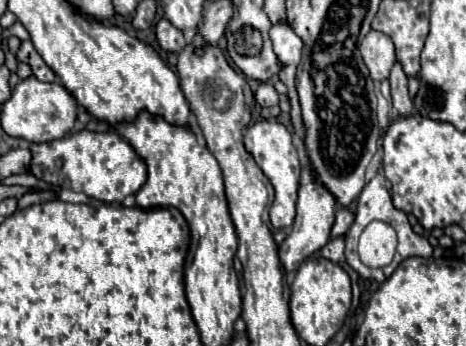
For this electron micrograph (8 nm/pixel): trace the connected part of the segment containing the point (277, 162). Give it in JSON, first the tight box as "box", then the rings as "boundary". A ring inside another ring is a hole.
{"box":[245,121,301,229],"boundary":[[[259,121],[259,123],[253,123],[253,125],[249,125],[245,129],[245,149],[251,153],[251,157],[255,159],[255,163],[261,167],[261,171],[265,173],[265,177],[275,187],[275,201],[273,201],[273,205],[269,209],[271,225],[275,229],[291,227],[293,219],[295,219],[295,203],[297,203],[299,171],[301,171],[299,155],[297,155],[297,149],[293,147],[291,133],[281,123],[277,123],[277,121]]]}

